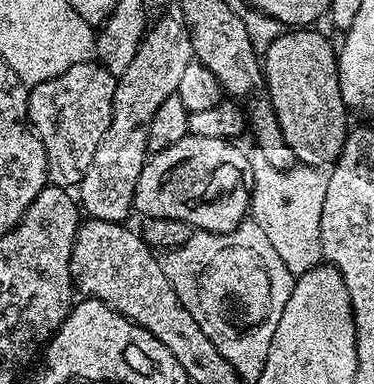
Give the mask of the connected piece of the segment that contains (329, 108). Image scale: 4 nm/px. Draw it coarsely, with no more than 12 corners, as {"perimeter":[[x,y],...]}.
{"perimeter":[[314,27],[266,49],[266,89],[303,166],[346,141],[335,46]]}

